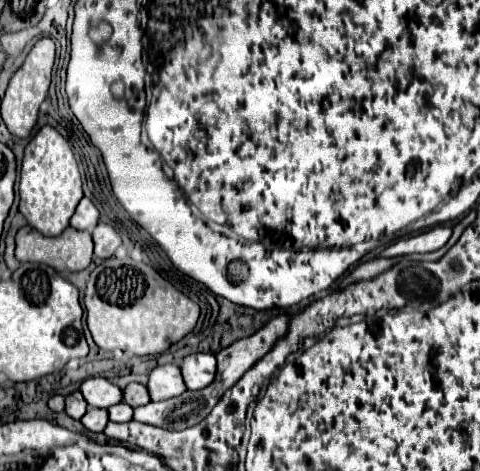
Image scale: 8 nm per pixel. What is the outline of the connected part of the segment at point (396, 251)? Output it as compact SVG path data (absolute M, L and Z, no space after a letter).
M434 226L418 236L410 236L406 240L398 240L396 244L388 246L386 250L382 250L378 254L378 258L394 258L394 256L406 256L406 254L414 254L414 252L434 252L438 248L442 248L448 238L450 238L452 230L448 226Z

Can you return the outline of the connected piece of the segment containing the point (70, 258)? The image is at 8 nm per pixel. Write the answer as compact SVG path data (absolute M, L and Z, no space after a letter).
M24 226L16 234L16 258L20 262L40 262L40 264L56 268L58 272L62 270L80 272L88 268L92 262L92 236L90 232L80 232L70 226L60 236L48 238L48 236L42 236L38 230L34 230L32 226Z

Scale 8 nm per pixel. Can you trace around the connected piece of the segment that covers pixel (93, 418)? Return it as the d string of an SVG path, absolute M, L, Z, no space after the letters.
M92 406L88 408L86 416L82 418L82 424L84 424L90 432L102 432L108 422L110 422L108 410L104 410L104 408L92 408Z

